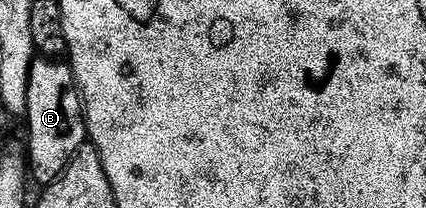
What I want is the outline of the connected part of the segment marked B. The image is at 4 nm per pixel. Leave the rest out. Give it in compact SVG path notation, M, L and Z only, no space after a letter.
M35 57L28 68L26 93L26 142L24 153L28 174L41 184L56 181L64 172L70 157L87 141L86 115L82 108L82 95L74 82L70 63L57 58Z

